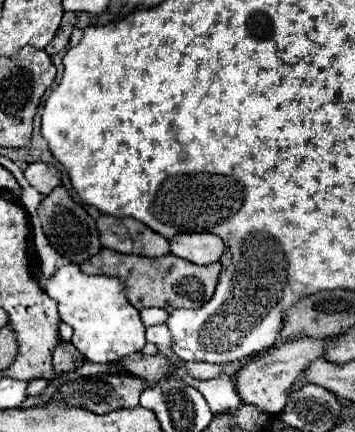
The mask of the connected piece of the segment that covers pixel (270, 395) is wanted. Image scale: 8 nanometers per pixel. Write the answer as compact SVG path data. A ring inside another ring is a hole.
M301 338L299 342L283 342L279 346L273 346L259 356L255 356L247 366L243 366L239 372L233 376L235 392L241 398L241 402L247 402L251 406L257 406L259 410L277 416L287 400L287 392L291 392L291 386L297 382L299 374L303 372L305 366L309 366L315 358L323 354L323 348L331 342L333 338L327 338L327 342L311 342L311 338Z

